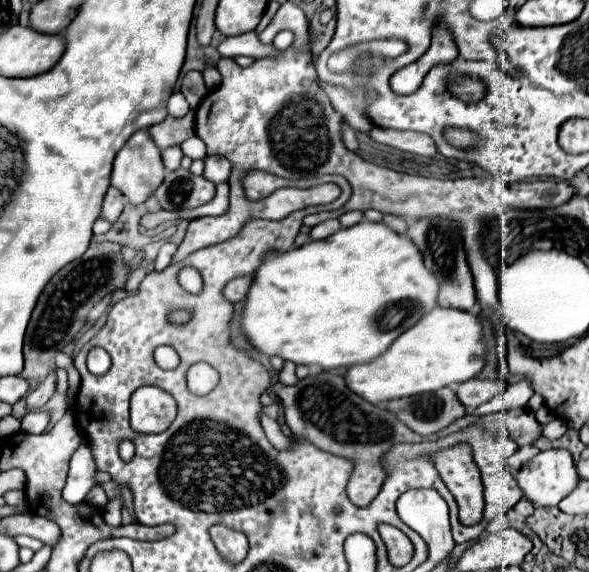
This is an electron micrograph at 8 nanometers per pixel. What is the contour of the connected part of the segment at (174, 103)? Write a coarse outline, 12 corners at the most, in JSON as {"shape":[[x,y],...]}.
{"shape":[[180,92],[168,100],[168,114],[182,118],[188,114],[188,102]]}

